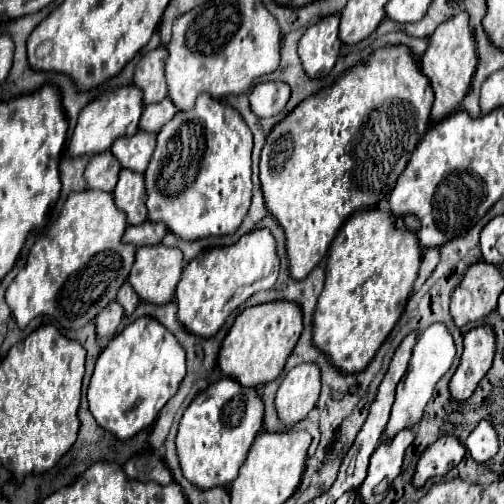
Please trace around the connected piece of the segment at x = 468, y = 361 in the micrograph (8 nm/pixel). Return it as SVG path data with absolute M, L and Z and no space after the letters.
M478 326L466 332L464 336L464 352L460 364L450 378L450 396L452 400L468 400L478 382L486 376L492 366L496 350L496 334L490 326Z

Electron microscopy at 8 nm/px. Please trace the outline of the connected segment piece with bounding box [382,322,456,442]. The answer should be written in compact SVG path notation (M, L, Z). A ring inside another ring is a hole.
M436 322L432 326L428 326L416 340L416 346L412 350L412 358L410 358L410 364L408 364L408 370L396 390L396 400L394 400L394 406L392 406L392 412L390 412L390 420L382 432L382 438L384 442L392 440L400 430L404 428L412 428L414 424L420 422L422 414L424 414L424 406L428 404L428 400L432 398L432 392L434 392L434 386L436 382L448 372L448 368L452 366L452 360L454 360L454 354L456 354L456 348L454 348L454 340L448 332L448 328L442 324L442 322Z

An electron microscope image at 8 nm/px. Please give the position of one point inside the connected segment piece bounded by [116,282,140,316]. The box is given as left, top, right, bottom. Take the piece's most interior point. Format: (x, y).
(127, 298)

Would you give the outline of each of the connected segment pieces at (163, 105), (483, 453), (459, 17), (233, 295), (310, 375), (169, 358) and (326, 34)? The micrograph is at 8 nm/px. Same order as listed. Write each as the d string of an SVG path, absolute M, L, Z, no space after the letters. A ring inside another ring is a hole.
M164 98L162 102L156 102L156 104L148 104L148 106L144 106L144 112L140 118L140 130L158 134L160 126L164 126L164 122L172 120L176 112L178 112L178 108L172 104L170 98Z
M482 420L466 440L466 448L476 462L486 462L498 452L498 438L488 420Z
M460 12L452 18L448 18L446 22L442 22L434 34L430 36L430 44L420 60L420 68L422 72L428 76L428 80L432 82L436 100L432 106L432 114L430 120L432 122L440 122L444 118L448 118L462 102L462 98L466 96L466 92L470 90L470 82L476 70L476 46L474 46L474 36L472 30L468 26L468 14Z
M252 230L244 234L236 244L224 248L212 248L196 256L182 272L176 286L178 320L186 330L198 336L214 336L228 314L244 304L252 294L260 290L270 290L278 278L280 262L276 258L276 242L272 234L262 230Z
M312 362L294 366L276 392L276 412L282 424L292 426L308 416L320 396L320 368Z
M138 318L116 334L98 356L88 386L90 412L104 430L116 434L120 440L132 438L152 426L156 414L176 394L184 374L186 352L180 342L156 318Z
M326 16L310 26L298 42L302 66L310 78L320 78L332 70L340 54L342 42L338 38L338 16Z

